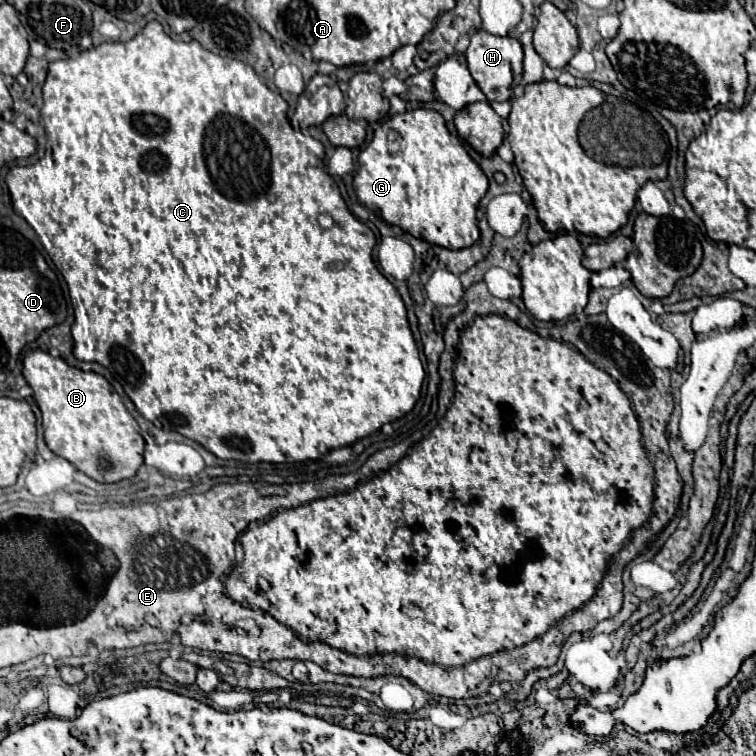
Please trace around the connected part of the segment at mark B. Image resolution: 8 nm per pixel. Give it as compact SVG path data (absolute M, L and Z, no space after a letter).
M30 349L24 355L24 369L22 375L26 377L28 385L34 389L34 399L42 411L42 429L44 441L56 455L74 463L74 467L98 483L116 483L122 479L130 479L144 463L144 439L140 435L140 427L134 417L124 407L120 395L114 387L98 373L80 371L70 367L64 359L56 359L42 349Z

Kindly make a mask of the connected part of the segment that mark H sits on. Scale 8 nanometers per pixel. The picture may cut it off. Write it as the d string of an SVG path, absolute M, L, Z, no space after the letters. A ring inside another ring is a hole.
M476 31L470 37L468 49L466 49L466 61L468 69L476 81L476 85L482 89L486 99L492 101L506 101L512 97L512 85L520 81L523 71L524 54L522 45L518 39L512 37L496 37L486 31Z

